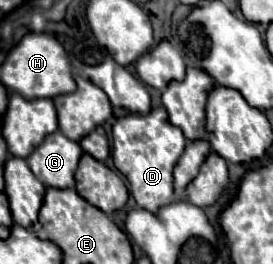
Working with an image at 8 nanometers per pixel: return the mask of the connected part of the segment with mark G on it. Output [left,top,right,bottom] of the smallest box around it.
[27,130,83,188]

